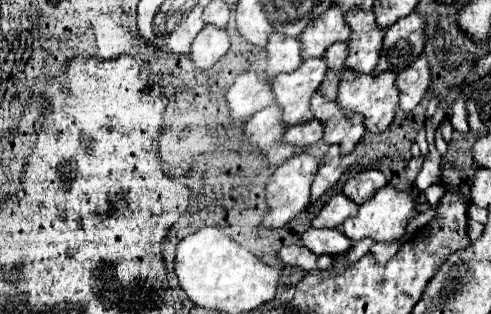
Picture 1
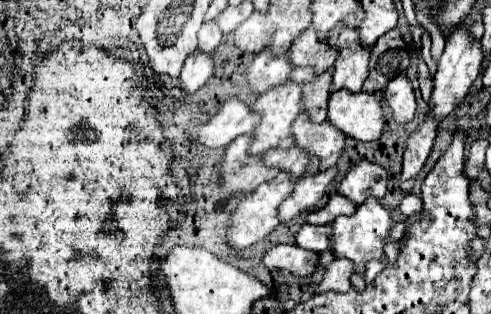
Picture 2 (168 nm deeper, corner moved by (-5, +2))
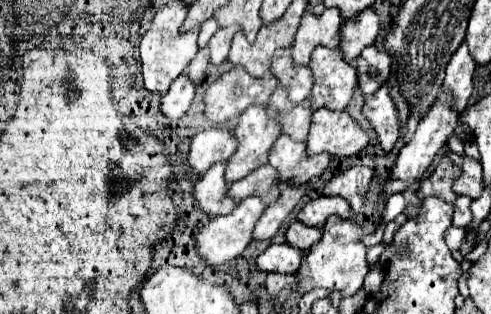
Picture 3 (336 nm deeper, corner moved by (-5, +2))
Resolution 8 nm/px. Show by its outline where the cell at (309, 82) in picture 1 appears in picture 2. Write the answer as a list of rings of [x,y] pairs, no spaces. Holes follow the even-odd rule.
[[[286,82],[260,94],[252,104],[252,110],[262,112],[256,138],[250,146],[250,154],[264,154],[270,148],[294,146],[294,134],[290,130],[296,116],[302,112],[300,84]]]

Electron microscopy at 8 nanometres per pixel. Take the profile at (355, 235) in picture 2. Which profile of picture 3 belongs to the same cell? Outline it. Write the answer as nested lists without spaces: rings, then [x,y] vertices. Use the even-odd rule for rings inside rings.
[[[328,218],[324,224],[322,240],[304,254],[300,270],[296,272],[298,294],[306,294],[314,288],[326,288],[326,290],[338,290],[342,298],[354,296],[364,282],[364,276],[368,274],[368,264],[366,264],[366,248],[360,242],[362,228],[350,220],[340,220],[340,218]]]

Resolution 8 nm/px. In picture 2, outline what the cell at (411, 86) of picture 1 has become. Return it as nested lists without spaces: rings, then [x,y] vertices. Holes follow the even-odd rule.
[[[398,76],[386,86],[384,98],[390,104],[396,122],[412,120],[416,112],[416,96],[414,96],[412,82],[406,76]]]

